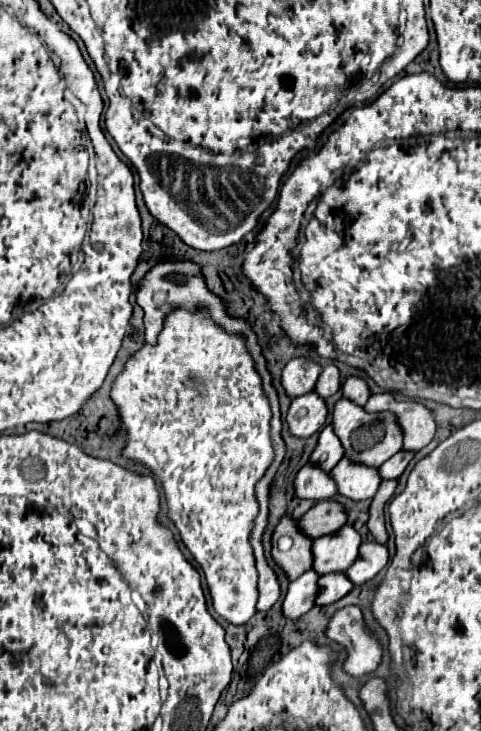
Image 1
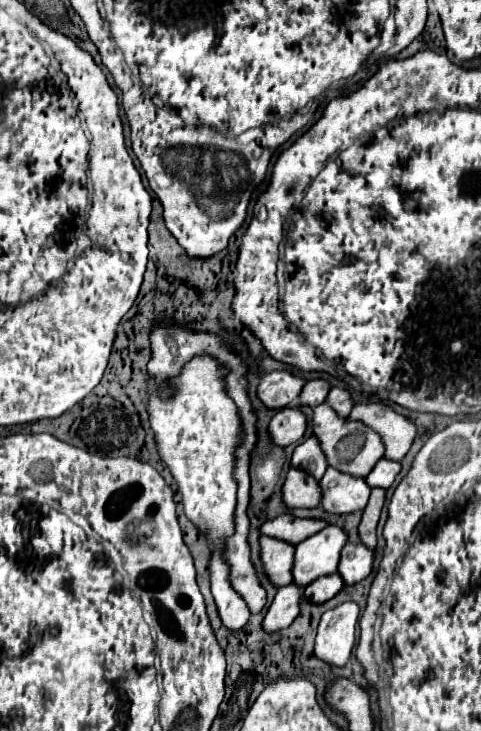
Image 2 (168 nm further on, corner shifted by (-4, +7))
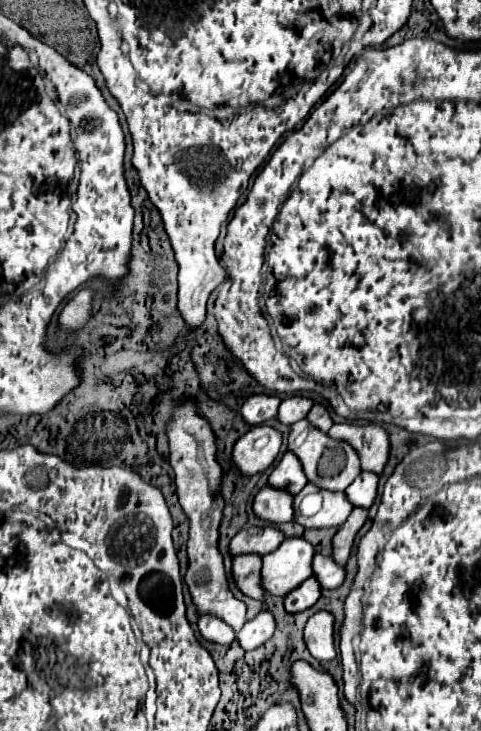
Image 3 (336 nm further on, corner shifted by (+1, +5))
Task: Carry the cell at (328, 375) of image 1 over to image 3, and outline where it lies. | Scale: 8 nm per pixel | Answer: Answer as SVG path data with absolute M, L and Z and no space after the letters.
M293 395L293 397L287 397L281 401L279 405L279 411L277 411L277 419L285 425L293 425L301 419L305 419L307 411L311 409L311 399L307 397L299 397L299 395Z

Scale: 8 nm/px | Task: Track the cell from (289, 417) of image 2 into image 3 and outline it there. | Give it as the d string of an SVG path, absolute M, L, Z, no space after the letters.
M267 425L249 429L233 447L233 463L241 475L263 473L275 461L281 447L281 433Z

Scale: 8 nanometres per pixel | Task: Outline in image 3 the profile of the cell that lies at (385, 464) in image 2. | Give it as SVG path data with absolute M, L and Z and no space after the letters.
M363 471L347 489L345 489L345 495L347 495L347 501L353 505L353 507L365 507L369 509L375 501L375 495L377 495L377 481L379 477L377 475L371 475L367 471Z

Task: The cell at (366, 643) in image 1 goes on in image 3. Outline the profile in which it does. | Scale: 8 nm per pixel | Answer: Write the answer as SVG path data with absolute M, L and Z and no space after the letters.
M319 611L309 617L303 629L303 639L309 653L317 661L331 661L335 659L335 629L333 629L333 615L327 611Z

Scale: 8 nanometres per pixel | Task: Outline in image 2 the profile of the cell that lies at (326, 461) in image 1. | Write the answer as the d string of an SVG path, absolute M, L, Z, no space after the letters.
M308 437L304 439L296 449L294 449L294 455L292 455L292 467L298 467L310 475L314 475L316 479L322 479L326 467L328 467L328 461L326 461L326 455L320 447L320 441L318 437Z

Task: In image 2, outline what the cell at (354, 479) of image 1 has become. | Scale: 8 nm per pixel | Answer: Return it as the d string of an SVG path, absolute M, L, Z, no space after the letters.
M334 467L326 469L326 491L322 505L328 513L352 513L364 509L370 487L364 477L352 477Z

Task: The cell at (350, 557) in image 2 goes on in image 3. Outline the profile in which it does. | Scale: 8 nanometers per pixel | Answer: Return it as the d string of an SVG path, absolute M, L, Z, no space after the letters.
M315 555L311 561L313 567L313 577L317 579L321 589L337 589L343 583L343 567L335 565L335 561L331 557L323 557L323 555Z

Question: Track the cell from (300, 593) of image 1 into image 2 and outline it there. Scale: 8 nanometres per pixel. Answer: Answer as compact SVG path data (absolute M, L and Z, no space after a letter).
M296 583L280 587L266 617L264 617L262 627L270 633L288 627L300 615L302 597L304 597L304 587L300 587Z

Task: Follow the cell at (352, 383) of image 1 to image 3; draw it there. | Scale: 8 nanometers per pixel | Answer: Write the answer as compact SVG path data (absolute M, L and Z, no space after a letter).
M313 405L311 411L307 413L307 421L313 427L317 427L319 431L323 431L323 433L327 433L329 427L333 425L333 421L331 421L331 417L329 417L329 413L327 413L327 409L323 405Z

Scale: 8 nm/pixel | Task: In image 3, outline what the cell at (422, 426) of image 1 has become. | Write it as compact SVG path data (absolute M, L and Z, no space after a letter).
M341 423L341 425L333 425L327 431L327 435L331 439L349 443L359 455L363 471L371 471L377 475L383 471L389 457L389 435L385 433L383 427L373 423L369 425Z

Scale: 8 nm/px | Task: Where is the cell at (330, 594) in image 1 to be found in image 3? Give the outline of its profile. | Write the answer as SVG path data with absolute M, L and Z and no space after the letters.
M309 577L307 581L303 581L299 587L295 587L293 591L285 595L283 605L287 613L299 613L299 611L309 609L319 597L321 597L321 589L319 589L317 579Z

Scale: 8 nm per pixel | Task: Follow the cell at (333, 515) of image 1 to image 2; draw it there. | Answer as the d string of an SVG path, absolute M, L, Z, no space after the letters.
M282 515L272 521L266 521L260 531L262 535L270 535L276 539L284 539L288 543L300 543L310 535L324 529L328 523L324 519L298 519L294 515Z

